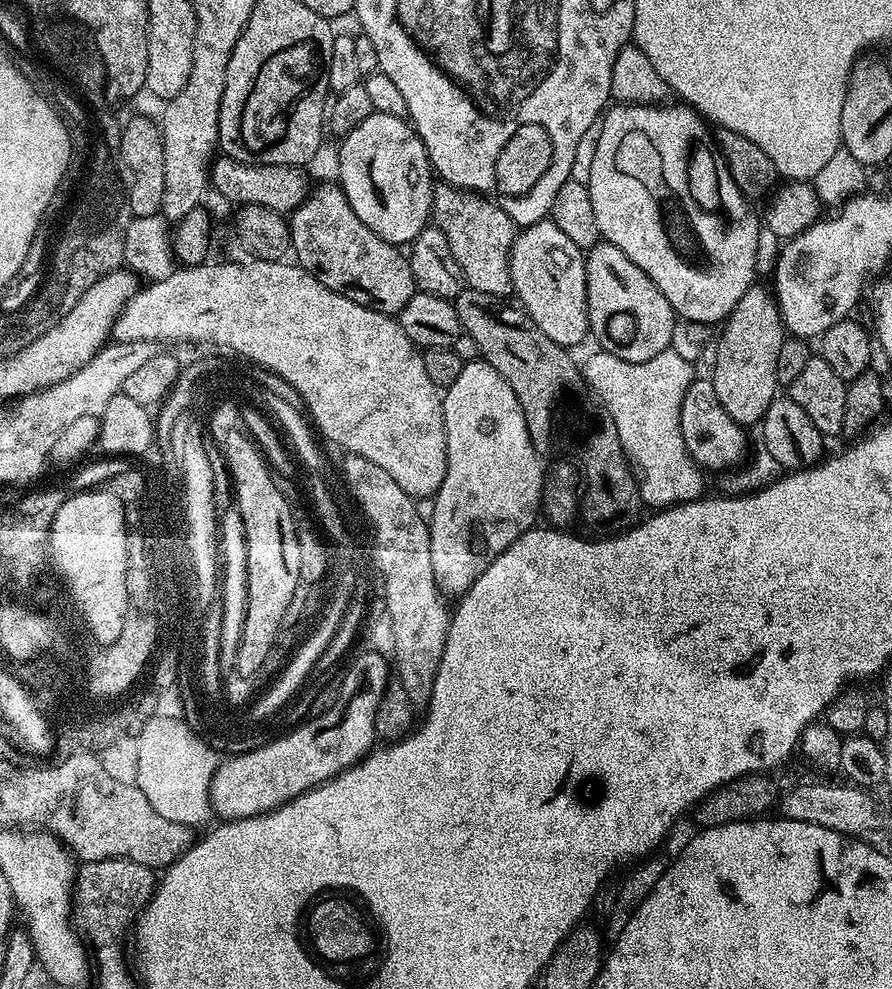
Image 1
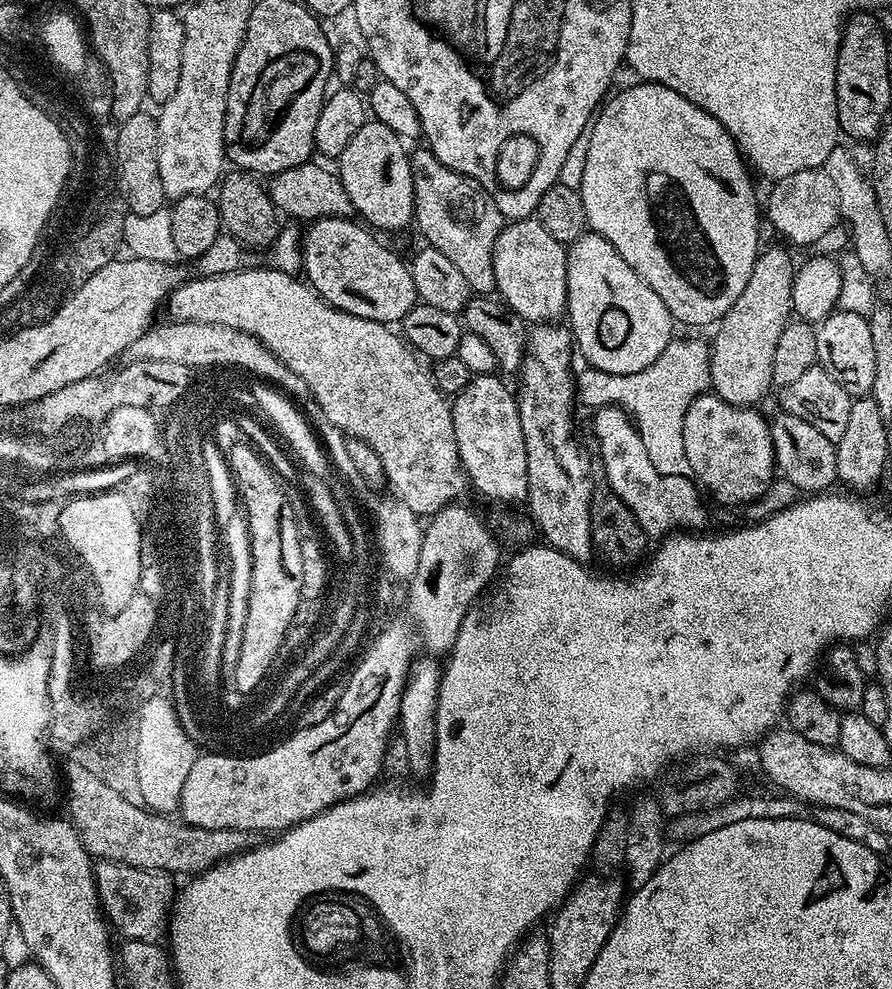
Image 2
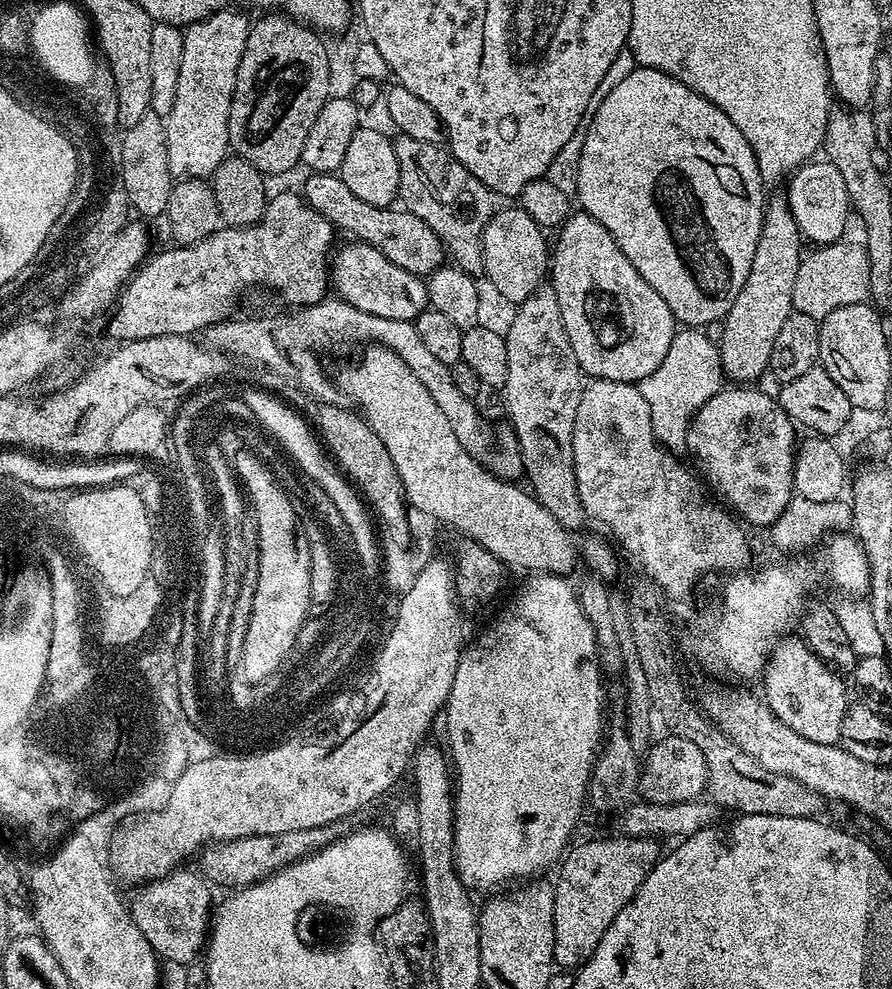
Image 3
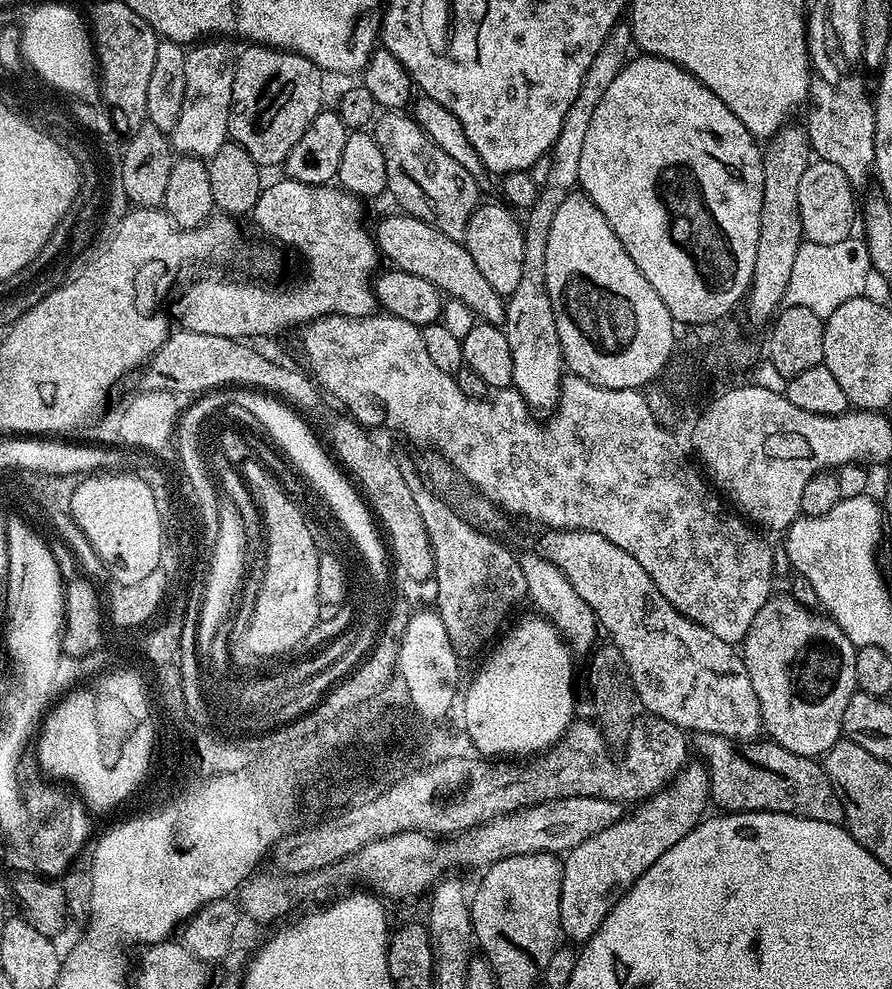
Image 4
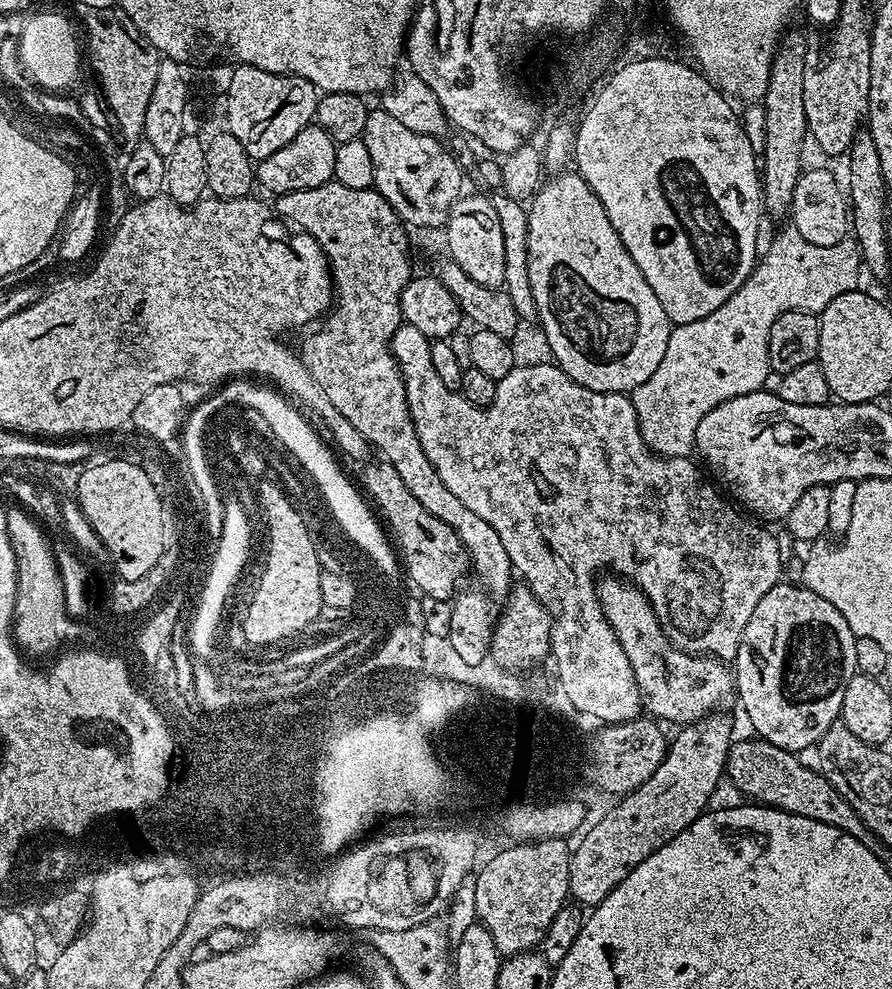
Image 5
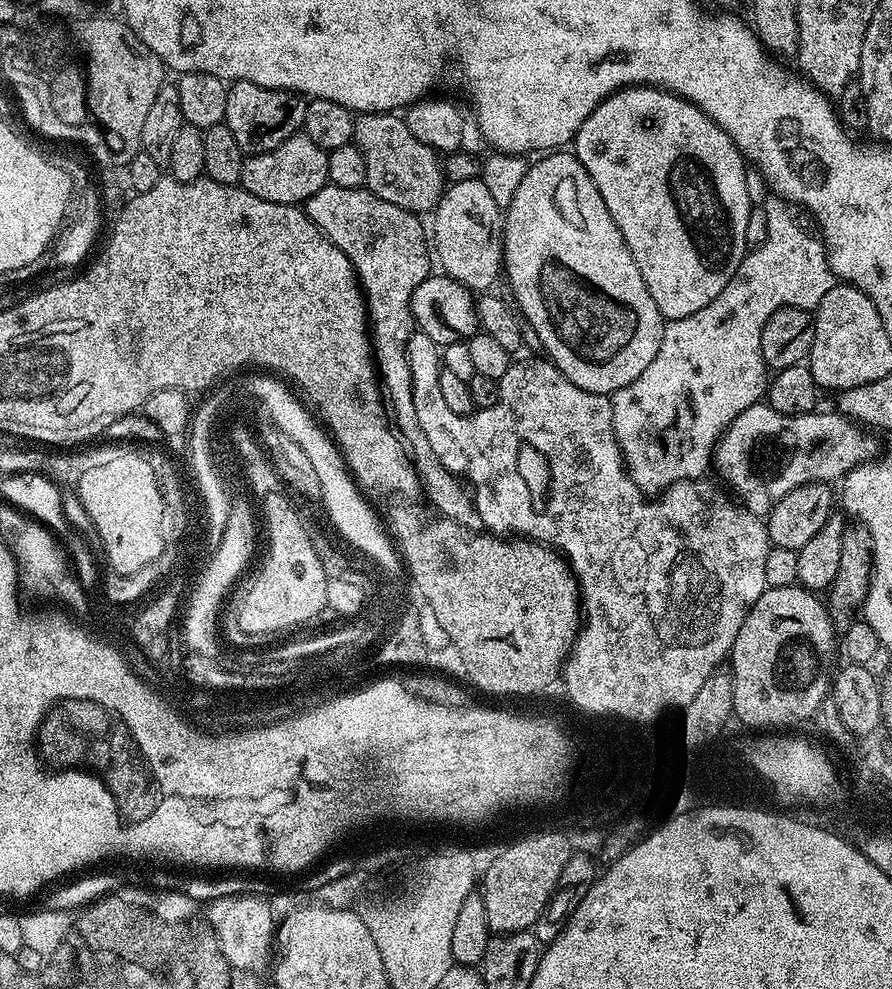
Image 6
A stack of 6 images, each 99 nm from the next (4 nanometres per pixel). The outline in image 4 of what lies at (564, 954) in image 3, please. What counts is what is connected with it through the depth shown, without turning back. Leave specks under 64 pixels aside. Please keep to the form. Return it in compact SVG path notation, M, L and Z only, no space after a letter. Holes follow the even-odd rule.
M689 762L677 774L671 784L654 794L649 800L635 805L636 813L626 814L614 826L606 826L602 834L594 834L594 838L586 838L578 847L563 857L564 877L562 878L562 902L560 903L560 930L565 937L583 942L596 933L598 926L610 914L610 910L628 893L630 886L674 846L674 842L682 842L690 830L694 830L705 815L704 807L710 804L708 769L703 763Z

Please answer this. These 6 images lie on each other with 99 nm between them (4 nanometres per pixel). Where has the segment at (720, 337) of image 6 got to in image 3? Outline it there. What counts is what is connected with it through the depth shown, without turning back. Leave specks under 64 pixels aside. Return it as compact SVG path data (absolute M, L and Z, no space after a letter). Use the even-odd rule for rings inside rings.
M845 239L843 242L817 247L801 259L798 278L794 278L792 307L802 314L810 314L816 321L838 310L838 306L863 304L869 299L870 262L861 241Z

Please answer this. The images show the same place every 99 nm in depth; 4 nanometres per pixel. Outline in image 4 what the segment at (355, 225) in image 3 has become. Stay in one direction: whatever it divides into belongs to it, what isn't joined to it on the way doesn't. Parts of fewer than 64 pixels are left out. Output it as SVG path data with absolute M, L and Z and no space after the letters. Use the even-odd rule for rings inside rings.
M407 214L399 215L382 217L377 222L376 228L374 224L374 239L376 247L380 250L381 257L387 263L389 260L392 263L389 265L395 271L414 274L414 278L426 278L426 282L433 284L445 297L461 300L471 310L473 315L483 321L483 323L503 325L506 305L505 297L500 296L498 290L494 290L494 286L490 286L490 282L486 282L485 276L482 275L482 270L478 270L474 258L470 258L470 254L463 243L450 238L446 234L442 234L442 230L430 226L430 222L422 222L422 218L414 218Z

